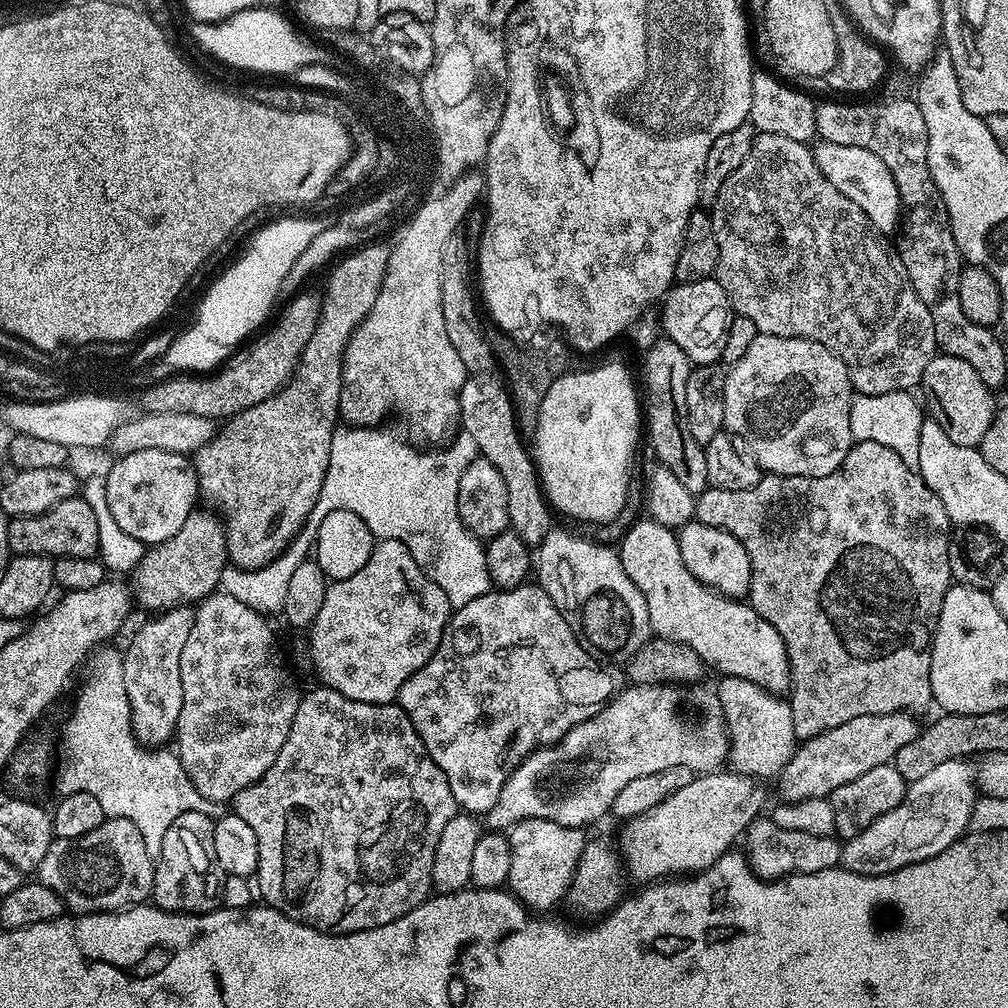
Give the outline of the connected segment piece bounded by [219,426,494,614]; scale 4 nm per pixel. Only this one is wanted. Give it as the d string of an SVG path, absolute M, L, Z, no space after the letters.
M340 426L332 436L330 446L330 462L326 470L326 478L322 482L322 490L318 494L318 502L314 502L314 510L308 515L307 522L300 533L288 544L288 549L276 560L272 560L261 568L242 569L229 566L222 570L219 591L230 594L230 598L238 598L250 606L250 610L261 614L268 612L283 613L286 602L286 590L290 577L302 562L309 559L314 548L316 531L322 526L322 518L334 510L350 510L366 522L373 537L377 541L397 540L410 550L414 562L430 577L446 594L453 609L466 606L466 602L474 602L482 594L493 591L494 585L486 566L485 545L462 522L458 514L458 482L462 482L462 473L466 466L474 462L480 455L478 442L470 438L470 434L460 430L447 446L437 447L432 452L419 452L412 444L407 444L402 437L388 426Z

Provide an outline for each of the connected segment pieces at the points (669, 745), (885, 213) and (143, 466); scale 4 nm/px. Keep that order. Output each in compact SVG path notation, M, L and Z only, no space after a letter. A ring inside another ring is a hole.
M700 682L695 684L637 684L628 686L625 692L623 690L617 691L598 714L594 714L586 722L574 726L557 744L547 744L545 748L531 752L514 769L510 778L506 778L506 786L502 786L502 794L498 794L498 802L494 802L494 806L486 814L487 827L492 830L507 830L526 818L546 818L550 822L558 822L562 826L587 829L588 824L602 819L604 815L607 817L611 813L615 796L629 782L634 782L634 778L642 778L645 774L654 774L658 770L670 770L670 766L690 766L690 770L694 774L707 774L723 769L728 756L728 727L724 721L720 699L716 697L715 691L711 687L703 688L704 686Z
M820 140L817 145L812 148L812 157L818 170L822 170L824 177L832 183L834 190L846 194L846 198L850 198L850 202L854 202L854 206L858 206L862 214L866 214L877 233L895 233L902 220L902 209L898 186L890 170L886 170L886 162L882 162L882 158L878 158L878 154L870 150L862 150L862 146L841 146L838 142L829 140Z
M134 450L134 454L116 456L113 464L109 466L104 476L106 482L107 504L110 506L110 514L114 514L118 526L138 538L146 546L166 542L166 538L174 538L178 530L182 530L182 522L190 518L198 504L198 478L196 477L196 465L191 459L182 454L174 454L170 450Z

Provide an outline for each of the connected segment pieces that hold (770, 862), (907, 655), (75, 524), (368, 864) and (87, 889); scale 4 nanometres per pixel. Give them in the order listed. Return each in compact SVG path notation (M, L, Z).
M757 818L746 833L746 855L752 873L764 880L781 880L793 874L814 874L818 870L830 870L842 860L842 844L835 835L819 836L798 830L782 830L770 818Z
M865 440L853 443L846 458L842 458L842 466L822 478L764 474L761 475L758 486L750 490L718 490L709 486L696 497L694 519L706 526L718 526L718 530L734 534L734 538L738 538L738 542L746 546L746 554L750 554L752 581L746 600L759 616L766 618L766 622L770 622L770 626L778 630L778 634L782 634L792 675L790 703L797 741L812 740L826 730L834 730L834 726L842 726L842 722L850 722L850 718L895 712L920 714L927 704L933 703L930 686L932 635L936 632L942 602L954 583L950 570L950 521L946 506L942 506L942 498L938 498L938 494L934 494L934 490L926 486L919 471L906 466L906 462L902 462L902 458L898 458L898 454L890 450L890 446Z
M83 495L71 496L66 502L55 504L40 516L14 516L8 521L10 526L10 550L18 556L38 554L39 556L74 556L76 558L93 558L99 553L98 548L98 521L94 518L91 503Z
M316 686L313 692L305 691L300 698L300 705L294 714L294 722L290 726L290 734L286 734L286 742L282 742L282 750L278 750L278 758L274 758L274 762L270 766L270 770L266 770L266 774L262 774L262 778L258 782L254 782L250 786L246 786L246 790L242 790L230 802L234 809L234 814L238 818L242 818L242 822L246 822L250 826L250 830L254 830L254 838L258 838L258 866L256 867L256 875L254 877L255 887L264 895L263 903L269 908L277 908L282 914L286 914L294 922L310 926L319 932L326 932L333 936L344 936L347 932L361 932L362 930L374 930L378 926L386 926L390 922L394 922L398 918L402 918L406 914L410 914L410 910L414 910L423 901L428 899L433 891L432 886L432 867L434 866L434 850L438 846L438 838L442 834L446 822L450 822L450 818L454 818L458 811L458 805L454 794L450 794L450 782L446 778L446 774L442 774L442 770L434 762L434 758L430 758L430 754L426 750L426 746L422 742L422 738L414 730L414 722L410 722L410 718L400 708L399 703L391 704L371 704L370 702L358 702L346 698L342 694L338 694L338 690Z
M110 816L104 819L102 826L98 826L98 830L90 830L90 834L82 834L82 838L53 839L50 850L46 850L46 858L42 858L40 863L38 880L63 898L65 905L73 913L87 914L119 912L121 908L133 908L136 904L145 903L151 897L155 873L154 857L148 853L138 826L134 826L130 818Z

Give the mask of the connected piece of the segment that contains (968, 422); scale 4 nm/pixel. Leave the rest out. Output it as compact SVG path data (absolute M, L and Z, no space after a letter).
M937 354L933 356L930 366L926 366L920 384L924 388L923 399L926 401L927 411L931 419L936 420L942 430L946 430L946 438L950 438L950 442L958 442L958 446L979 446L982 438L986 438L986 430L990 430L990 422L997 414L998 403L992 397L995 396L993 389L988 388L982 378L978 378L970 362Z

